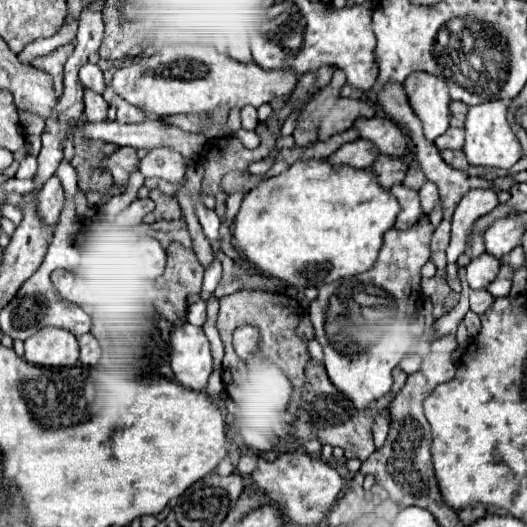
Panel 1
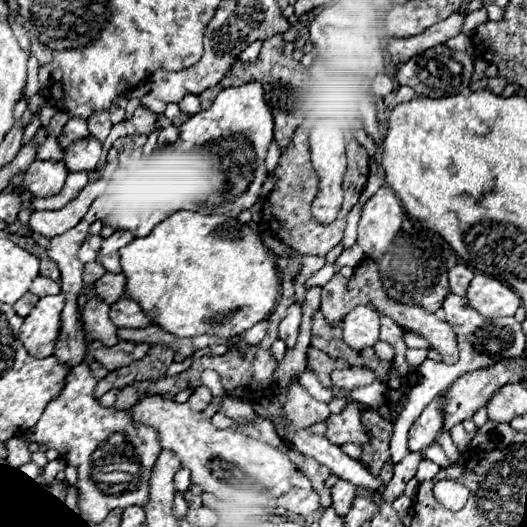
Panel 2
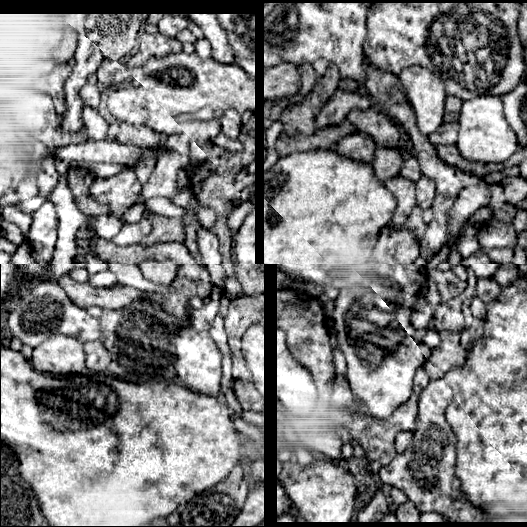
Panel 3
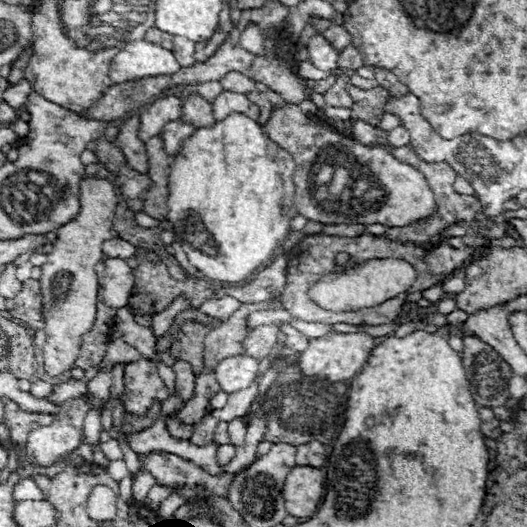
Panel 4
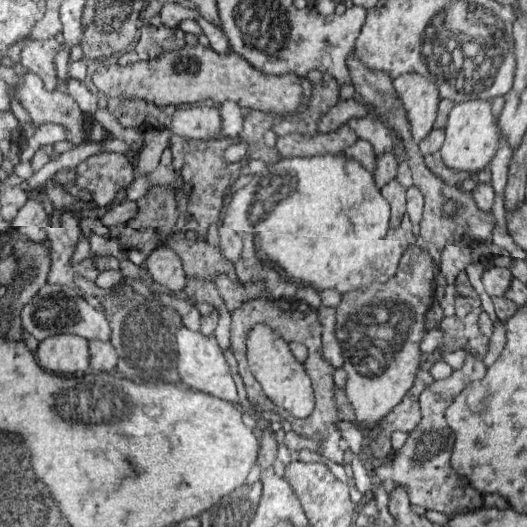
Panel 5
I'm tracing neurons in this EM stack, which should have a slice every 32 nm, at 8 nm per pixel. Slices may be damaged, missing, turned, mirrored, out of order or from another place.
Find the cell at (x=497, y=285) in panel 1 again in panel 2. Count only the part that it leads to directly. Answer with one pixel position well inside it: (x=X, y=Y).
(x=76, y=127)

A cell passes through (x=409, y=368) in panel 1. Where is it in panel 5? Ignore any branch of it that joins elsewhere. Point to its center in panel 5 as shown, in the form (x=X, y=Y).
(x=440, y=370)

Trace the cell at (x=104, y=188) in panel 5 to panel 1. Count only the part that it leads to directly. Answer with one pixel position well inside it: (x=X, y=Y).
(x=124, y=163)

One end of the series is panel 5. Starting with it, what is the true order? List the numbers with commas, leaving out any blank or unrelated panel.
5, 4, 3, 2, 1

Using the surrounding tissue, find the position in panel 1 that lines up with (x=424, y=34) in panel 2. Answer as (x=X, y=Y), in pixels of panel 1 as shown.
(x=236, y=526)

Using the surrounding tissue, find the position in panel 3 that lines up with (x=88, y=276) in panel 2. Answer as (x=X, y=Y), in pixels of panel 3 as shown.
(x=410, y=165)

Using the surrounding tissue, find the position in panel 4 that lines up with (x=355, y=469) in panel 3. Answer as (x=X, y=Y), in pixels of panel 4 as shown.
(x=478, y=238)

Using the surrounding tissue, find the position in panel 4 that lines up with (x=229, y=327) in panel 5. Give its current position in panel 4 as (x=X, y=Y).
(x=304, y=320)

